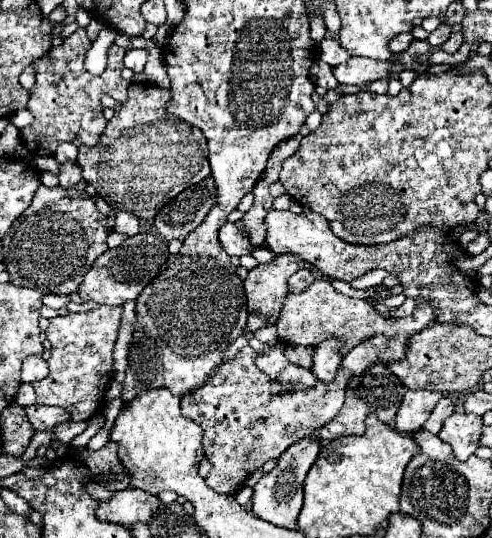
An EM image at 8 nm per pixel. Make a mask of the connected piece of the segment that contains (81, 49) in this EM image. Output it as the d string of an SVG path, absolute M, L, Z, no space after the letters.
M77 29L73 35L65 39L61 47L49 49L45 55L33 61L35 69L35 87L31 89L31 99L27 109L33 113L35 121L21 129L23 143L29 151L37 155L53 155L55 147L61 141L69 141L75 145L95 145L105 131L105 117L101 115L101 97L109 95L117 101L127 99L129 83L123 81L123 57L125 51L115 43L107 51L107 69L103 75L91 75L85 69L85 57L91 49L91 41L85 35L85 29Z

